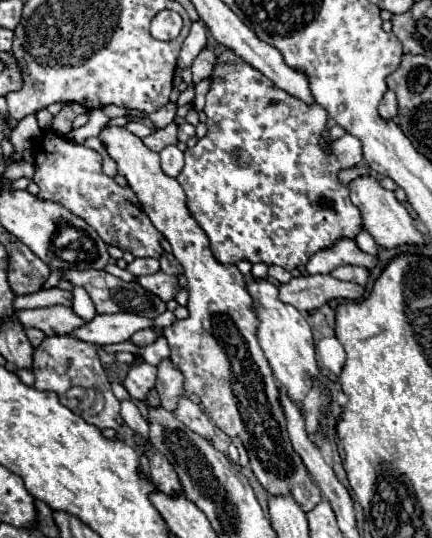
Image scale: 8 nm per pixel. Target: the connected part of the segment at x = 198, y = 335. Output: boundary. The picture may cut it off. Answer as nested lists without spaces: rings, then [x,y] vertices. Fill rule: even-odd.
[[[105,126],[99,140],[117,162],[117,172],[127,178],[153,226],[169,240],[173,256],[185,268],[185,278],[189,280],[189,318],[177,320],[163,330],[171,348],[171,362],[185,376],[185,394],[197,394],[219,430],[227,436],[237,436],[245,444],[251,470],[267,492],[291,494],[303,512],[313,510],[321,502],[321,492],[307,476],[301,458],[297,458],[289,446],[285,416],[277,402],[277,384],[255,336],[257,318],[251,308],[249,292],[245,290],[243,274],[235,264],[229,266],[215,260],[205,232],[187,212],[179,182],[161,174],[157,152],[149,150],[141,138],[123,126]]]

